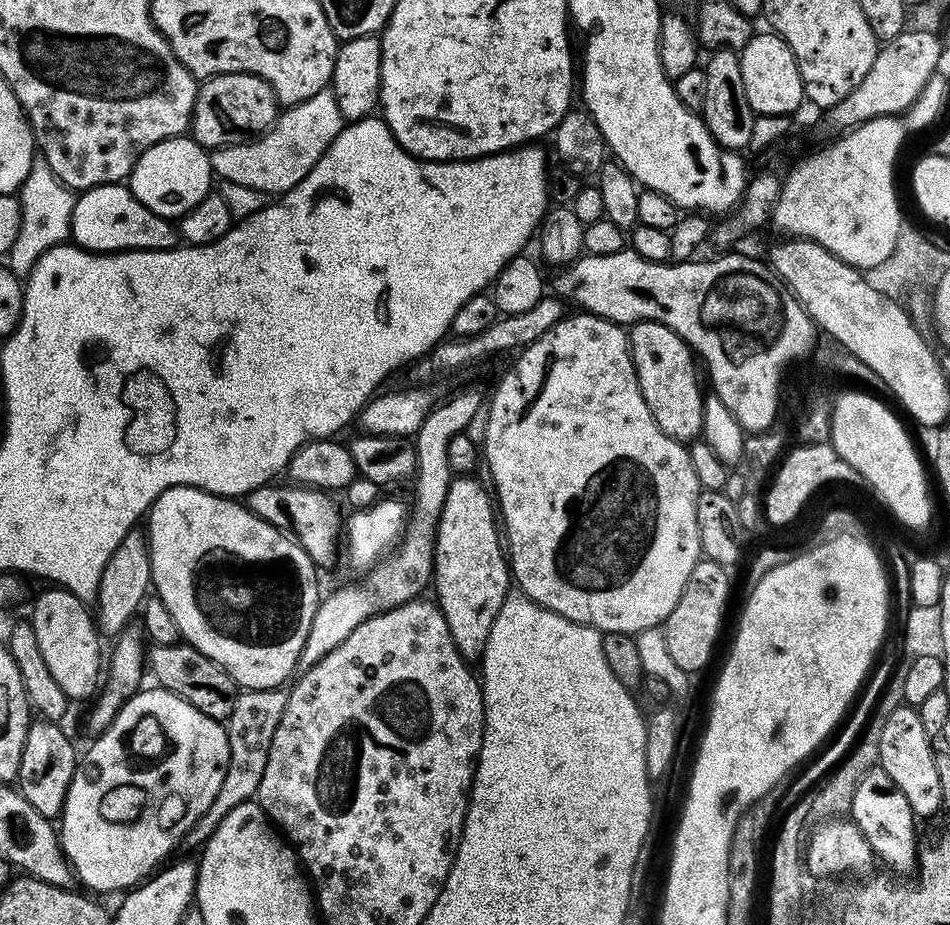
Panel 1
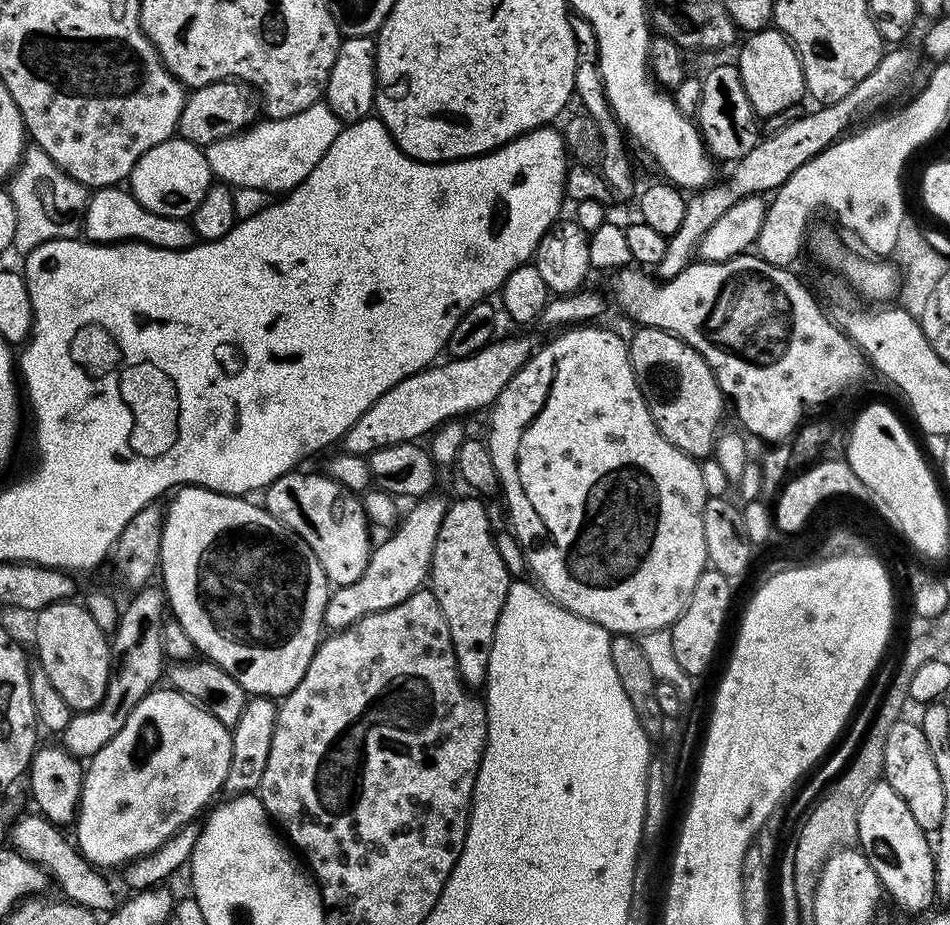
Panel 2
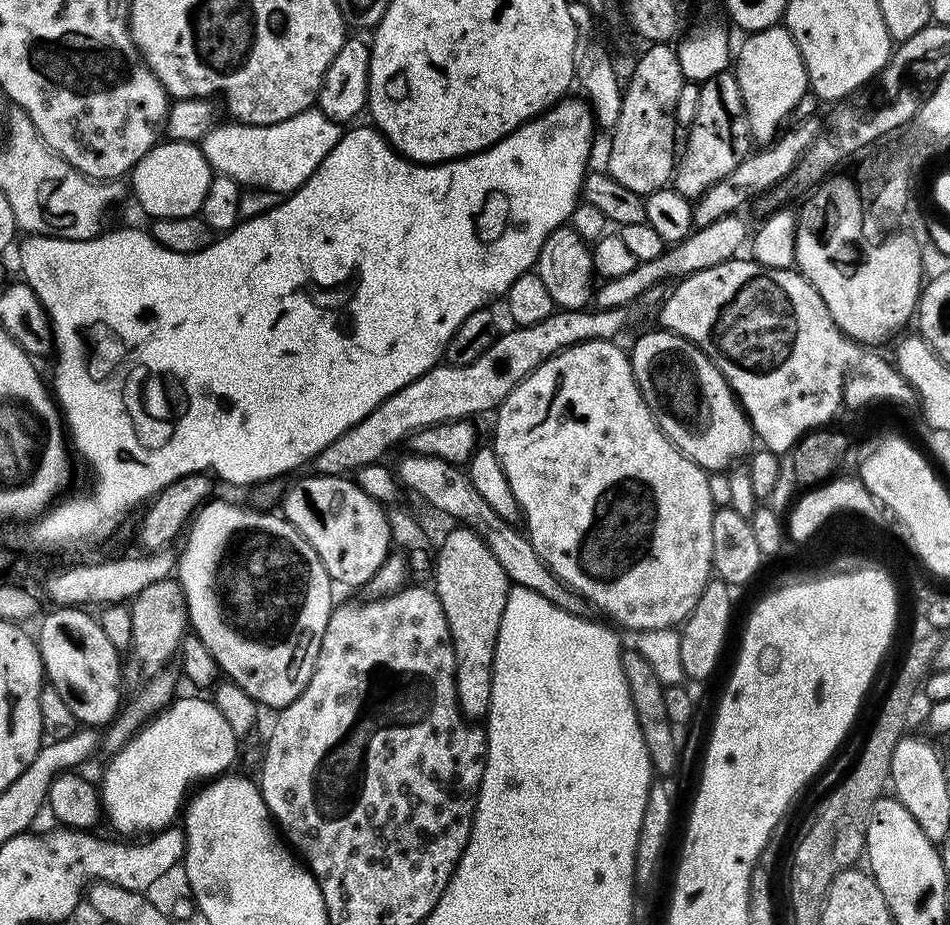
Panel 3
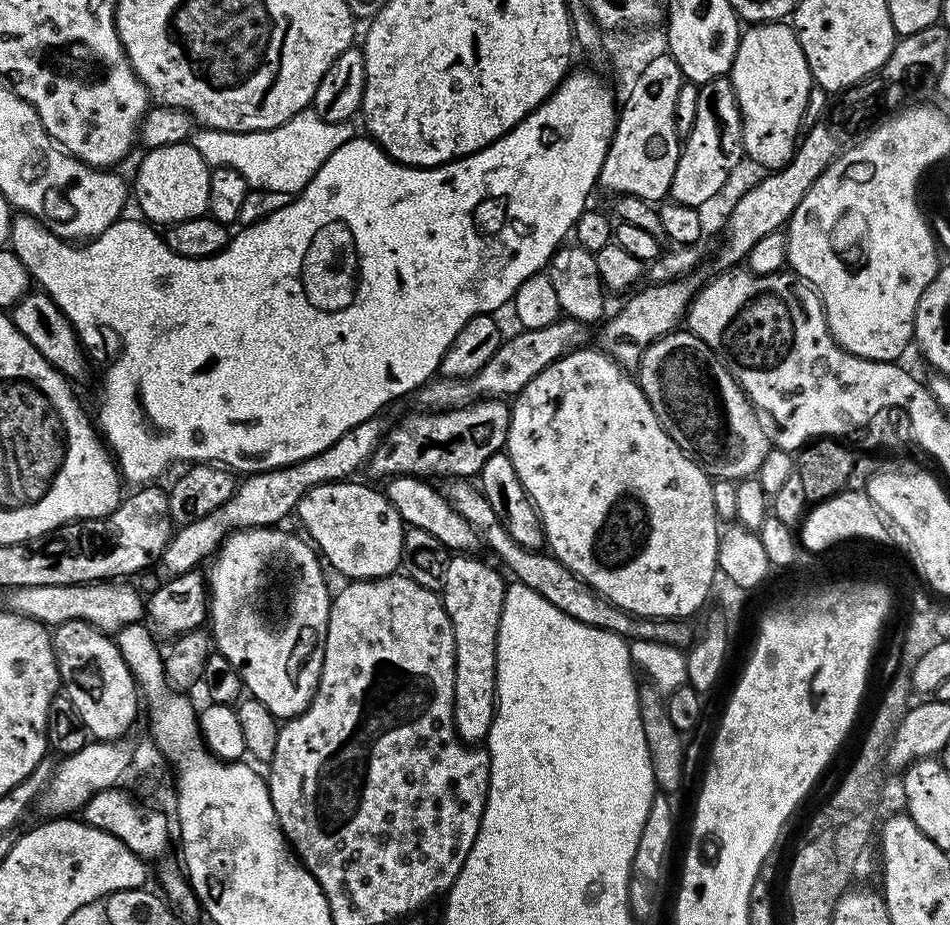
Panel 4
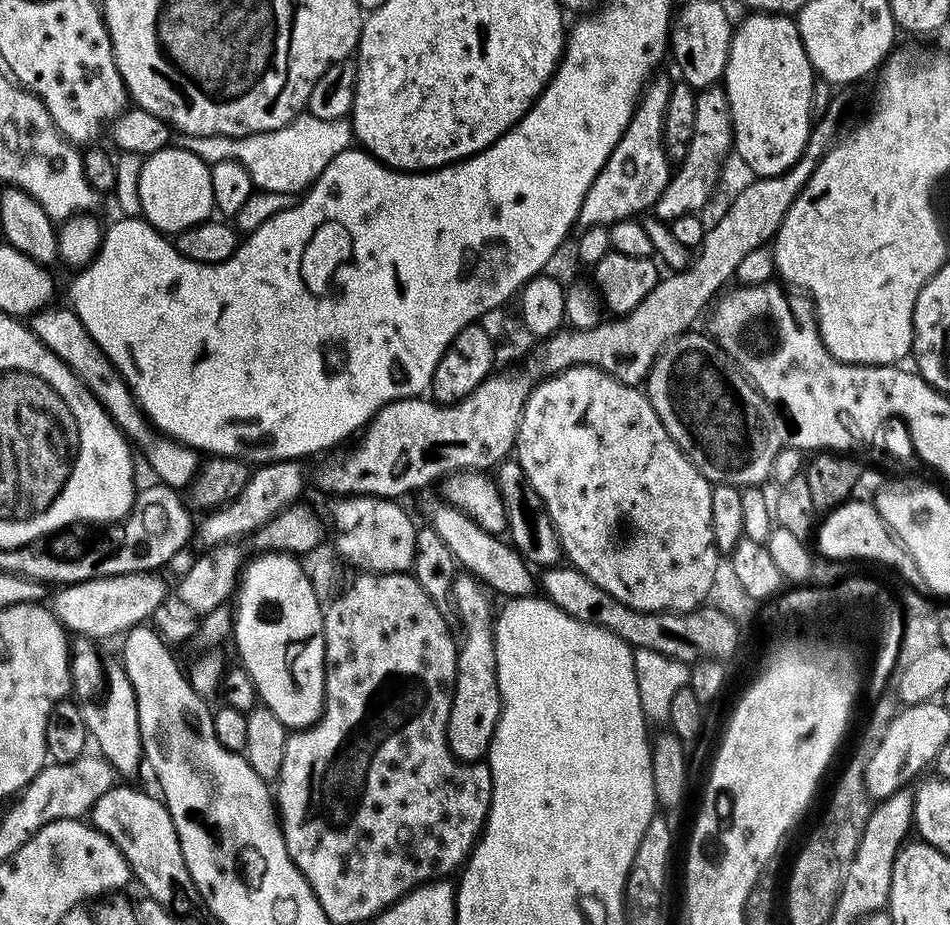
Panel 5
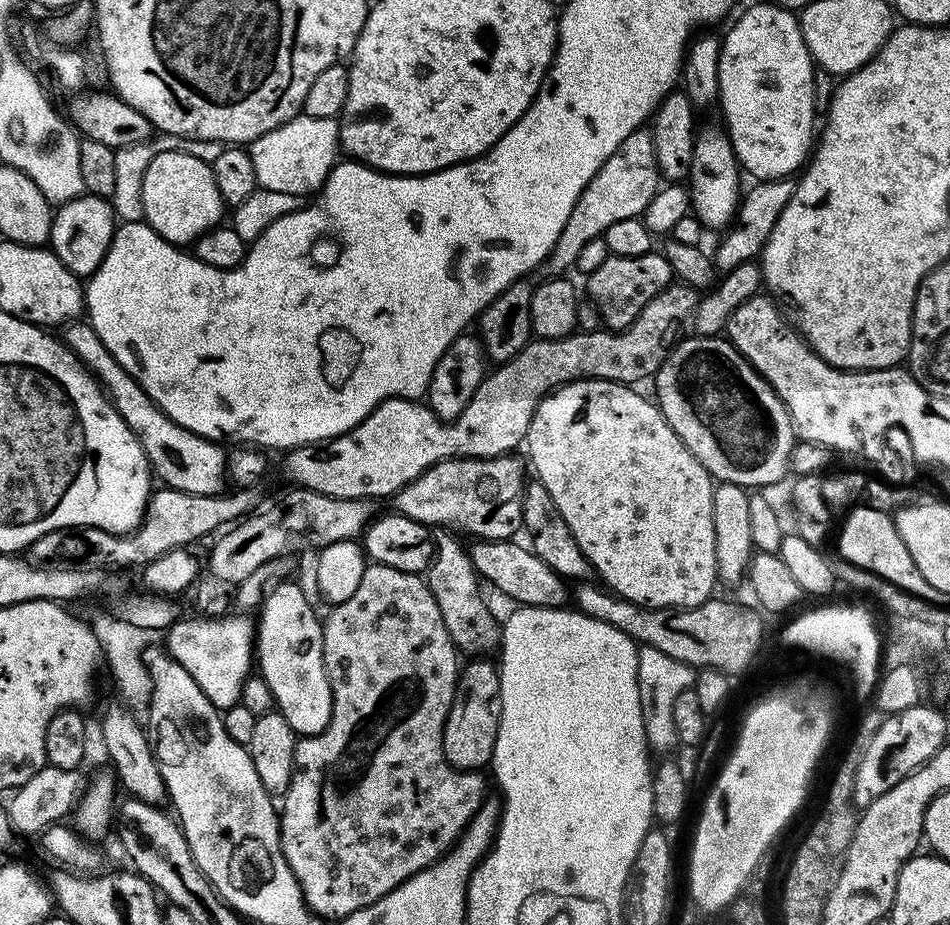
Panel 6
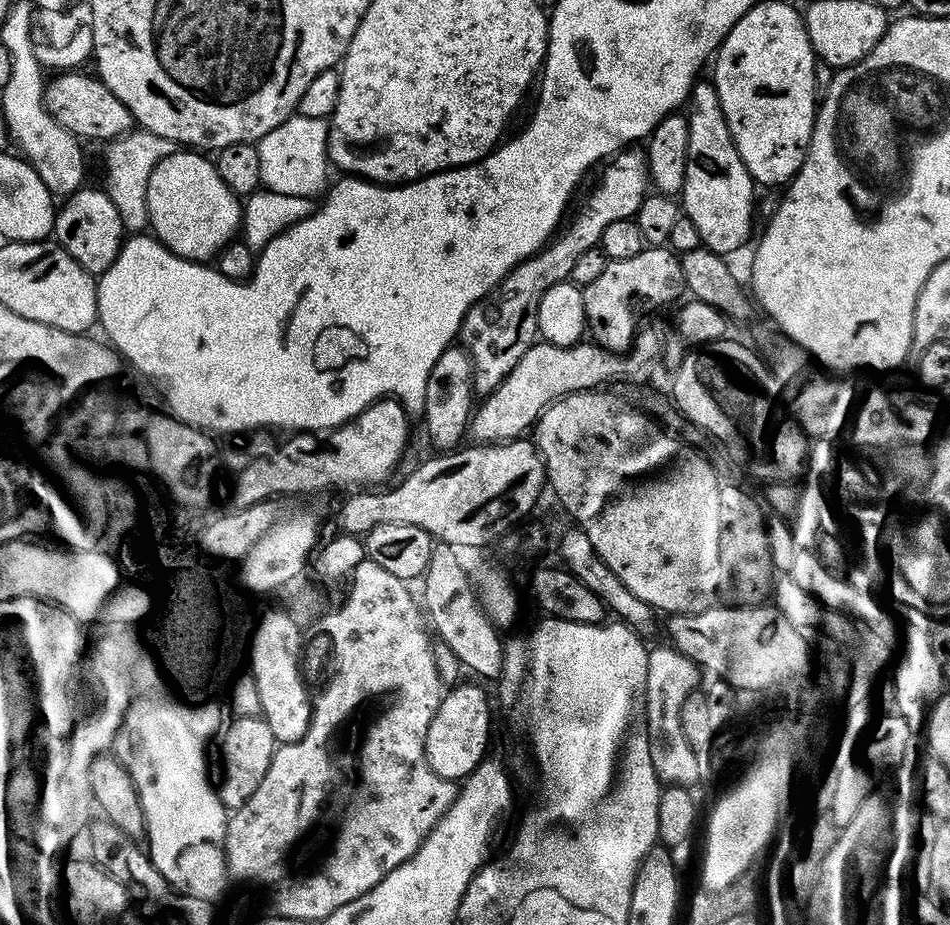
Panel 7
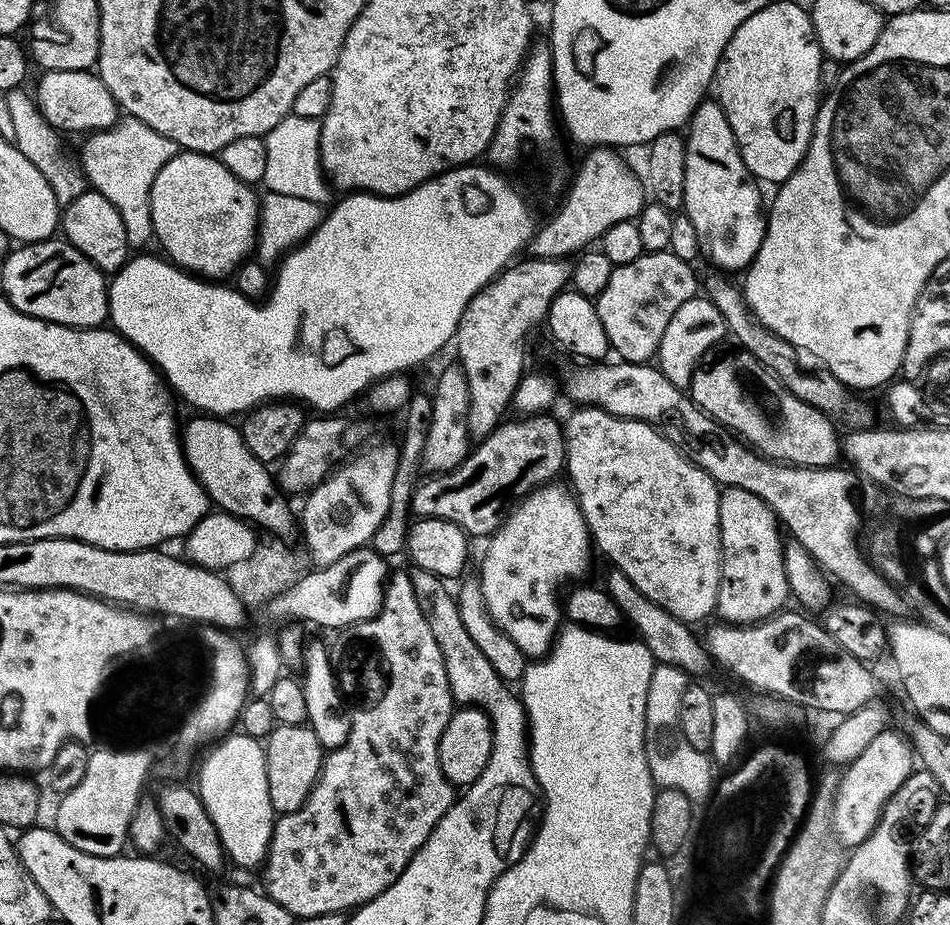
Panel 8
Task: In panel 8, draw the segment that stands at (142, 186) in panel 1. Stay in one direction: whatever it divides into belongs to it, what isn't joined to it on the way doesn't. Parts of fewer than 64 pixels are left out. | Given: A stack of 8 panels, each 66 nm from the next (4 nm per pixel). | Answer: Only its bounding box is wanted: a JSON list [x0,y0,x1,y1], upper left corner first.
[146,151,260,278]

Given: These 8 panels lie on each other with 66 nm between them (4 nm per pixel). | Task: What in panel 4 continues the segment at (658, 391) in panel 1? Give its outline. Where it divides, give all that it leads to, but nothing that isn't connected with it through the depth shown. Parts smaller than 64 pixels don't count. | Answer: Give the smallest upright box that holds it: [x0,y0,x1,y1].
[638,330,774,482]

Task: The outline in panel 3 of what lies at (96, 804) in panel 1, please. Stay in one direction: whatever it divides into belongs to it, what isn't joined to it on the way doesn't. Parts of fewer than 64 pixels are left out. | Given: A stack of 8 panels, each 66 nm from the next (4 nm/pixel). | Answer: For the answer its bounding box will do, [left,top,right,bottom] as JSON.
[98,695,238,838]

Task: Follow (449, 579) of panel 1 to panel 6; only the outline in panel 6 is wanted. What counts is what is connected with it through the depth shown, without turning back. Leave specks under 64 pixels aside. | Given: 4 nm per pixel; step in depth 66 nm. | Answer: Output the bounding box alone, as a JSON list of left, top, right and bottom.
[444,658,500,772]

